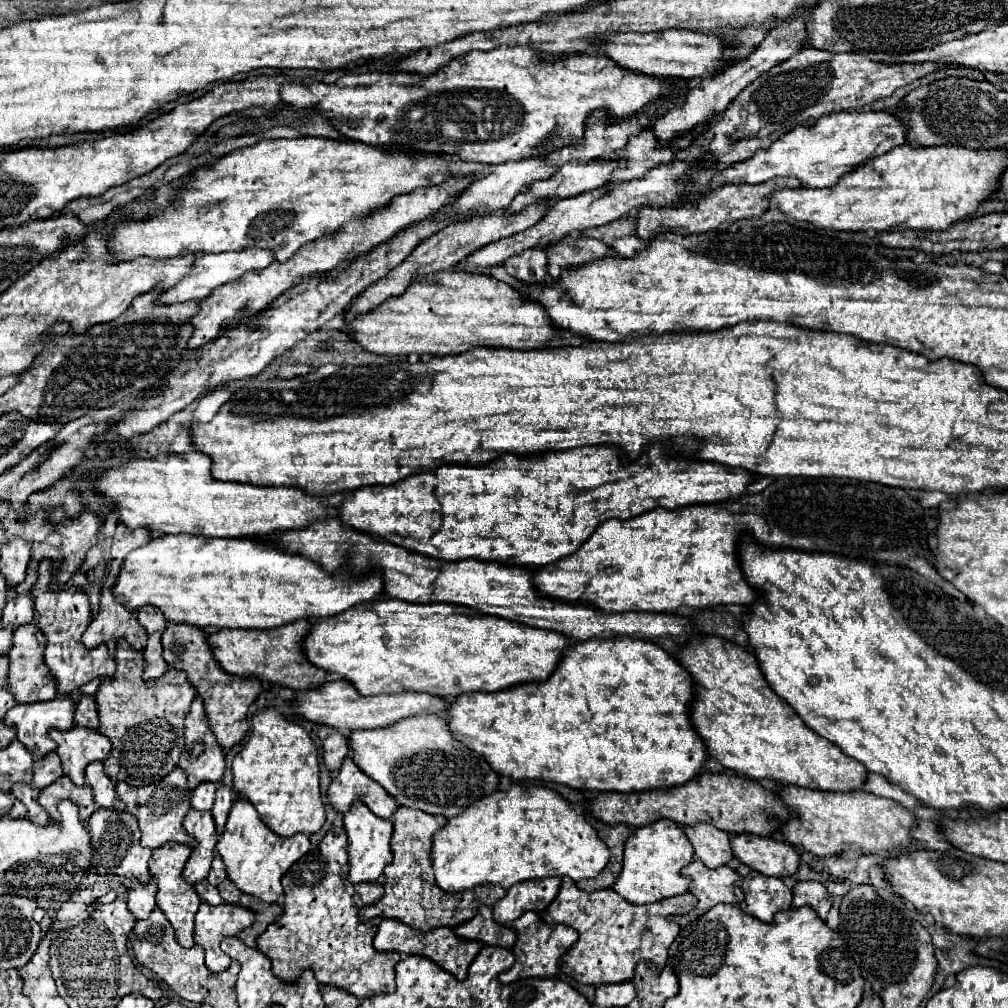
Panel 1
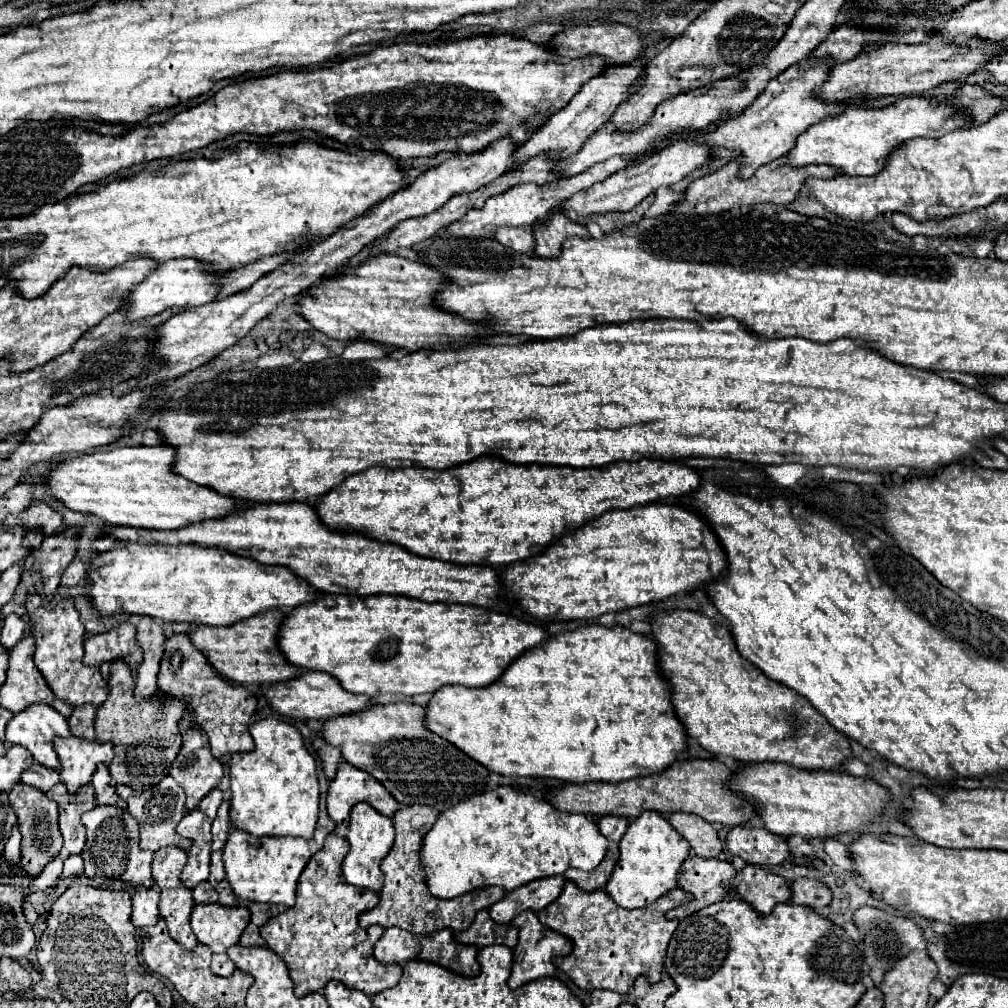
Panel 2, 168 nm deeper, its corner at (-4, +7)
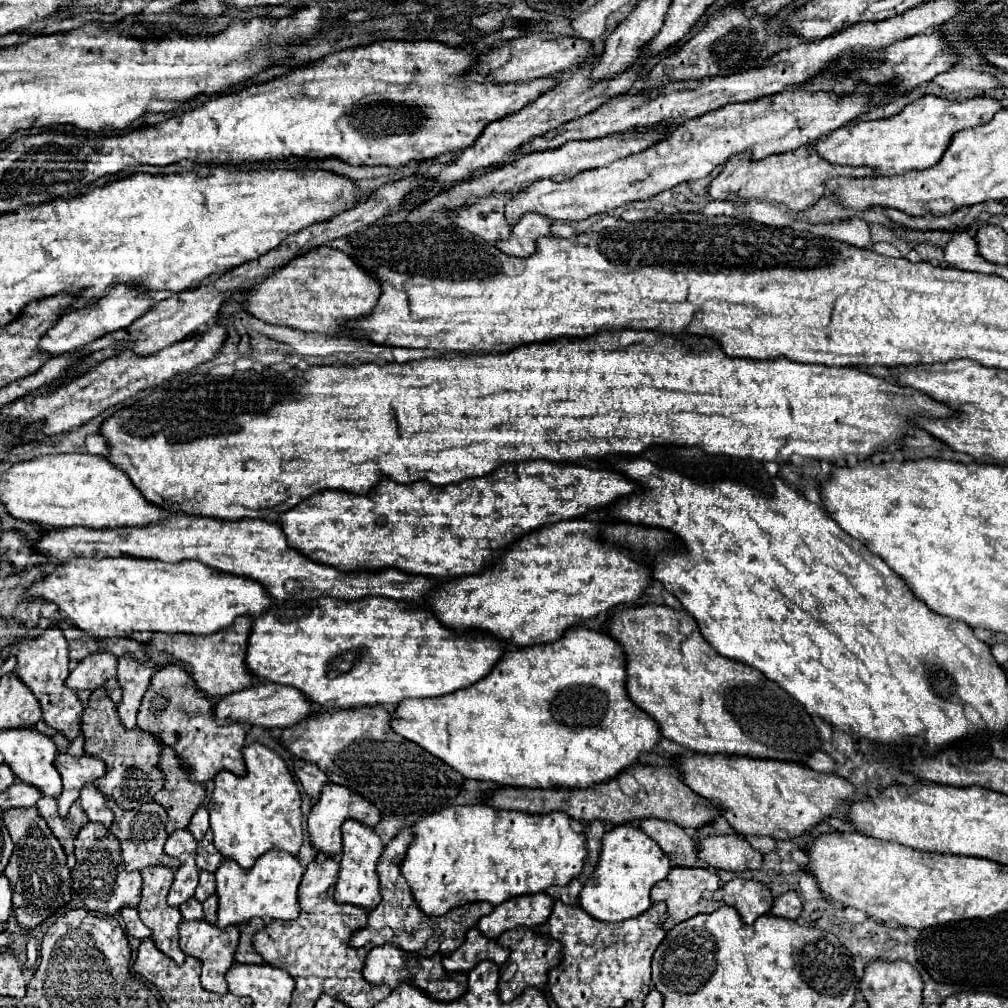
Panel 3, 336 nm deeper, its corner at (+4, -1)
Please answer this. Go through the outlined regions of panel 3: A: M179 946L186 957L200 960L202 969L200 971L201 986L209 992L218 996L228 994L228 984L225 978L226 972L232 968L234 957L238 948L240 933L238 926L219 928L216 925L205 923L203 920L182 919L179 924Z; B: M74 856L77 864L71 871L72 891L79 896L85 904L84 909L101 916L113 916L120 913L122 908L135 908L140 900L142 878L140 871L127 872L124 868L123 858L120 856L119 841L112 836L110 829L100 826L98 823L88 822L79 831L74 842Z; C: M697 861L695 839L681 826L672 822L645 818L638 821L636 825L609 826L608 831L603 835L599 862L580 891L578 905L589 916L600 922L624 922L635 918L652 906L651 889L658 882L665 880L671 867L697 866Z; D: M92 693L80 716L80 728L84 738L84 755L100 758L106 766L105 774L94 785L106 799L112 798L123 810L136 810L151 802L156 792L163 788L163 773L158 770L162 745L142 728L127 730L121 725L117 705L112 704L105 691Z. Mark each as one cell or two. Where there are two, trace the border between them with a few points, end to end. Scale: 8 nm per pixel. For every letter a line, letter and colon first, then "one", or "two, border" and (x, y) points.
A: one
B: one
C: two, border (636, 825), (660, 847), (666, 858), (673, 865)
D: one

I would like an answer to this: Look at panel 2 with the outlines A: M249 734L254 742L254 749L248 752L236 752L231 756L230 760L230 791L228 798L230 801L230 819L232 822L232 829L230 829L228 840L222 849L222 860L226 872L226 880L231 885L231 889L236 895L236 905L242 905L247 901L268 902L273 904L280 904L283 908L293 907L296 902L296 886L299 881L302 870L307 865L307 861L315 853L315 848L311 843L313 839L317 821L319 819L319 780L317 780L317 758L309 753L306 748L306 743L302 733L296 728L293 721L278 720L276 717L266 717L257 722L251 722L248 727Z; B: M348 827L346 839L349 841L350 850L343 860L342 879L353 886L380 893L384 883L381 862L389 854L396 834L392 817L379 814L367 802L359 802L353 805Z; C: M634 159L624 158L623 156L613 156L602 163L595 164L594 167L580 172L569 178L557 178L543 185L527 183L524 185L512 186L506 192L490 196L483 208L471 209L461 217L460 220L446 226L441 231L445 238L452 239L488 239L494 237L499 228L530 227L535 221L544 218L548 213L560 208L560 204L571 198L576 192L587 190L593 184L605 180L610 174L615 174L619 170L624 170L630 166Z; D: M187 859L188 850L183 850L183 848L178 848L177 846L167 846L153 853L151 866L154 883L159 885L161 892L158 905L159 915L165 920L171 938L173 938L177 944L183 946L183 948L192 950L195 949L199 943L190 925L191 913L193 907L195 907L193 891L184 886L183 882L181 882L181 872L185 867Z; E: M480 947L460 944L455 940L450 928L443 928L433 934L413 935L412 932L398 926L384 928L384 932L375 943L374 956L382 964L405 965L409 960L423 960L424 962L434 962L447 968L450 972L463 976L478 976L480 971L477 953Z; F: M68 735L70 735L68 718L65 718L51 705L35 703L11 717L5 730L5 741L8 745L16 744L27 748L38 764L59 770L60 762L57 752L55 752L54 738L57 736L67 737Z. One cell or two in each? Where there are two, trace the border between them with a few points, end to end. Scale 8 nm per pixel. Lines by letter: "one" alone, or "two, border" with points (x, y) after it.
A: two, border (233, 826), (240, 827), (244, 831), (257, 836), (290, 835), (299, 836), (310, 841)
B: one
C: one
D: one
E: one
F: one

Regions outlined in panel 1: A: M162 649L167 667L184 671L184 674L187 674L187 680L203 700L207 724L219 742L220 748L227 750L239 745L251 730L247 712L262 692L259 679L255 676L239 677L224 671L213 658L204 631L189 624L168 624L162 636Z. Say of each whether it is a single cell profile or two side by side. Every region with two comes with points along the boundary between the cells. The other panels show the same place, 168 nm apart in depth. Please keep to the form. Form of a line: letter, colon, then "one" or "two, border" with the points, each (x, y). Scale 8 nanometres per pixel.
A: one

